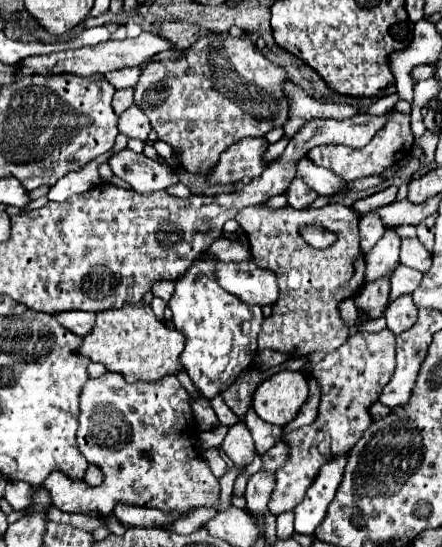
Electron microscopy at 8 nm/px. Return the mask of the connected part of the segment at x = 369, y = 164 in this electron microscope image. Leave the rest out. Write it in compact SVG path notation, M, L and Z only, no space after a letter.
M393 109L393 111L387 111L383 117L385 117L385 127L377 131L377 135L371 139L371 145L363 149L347 149L343 145L321 145L321 147L313 147L313 151L309 151L307 157L319 167L325 167L333 171L335 175L341 175L341 179L345 181L355 181L361 177L383 173L391 165L405 159L411 153L413 143L415 143L415 137L411 131L411 115L399 113Z

